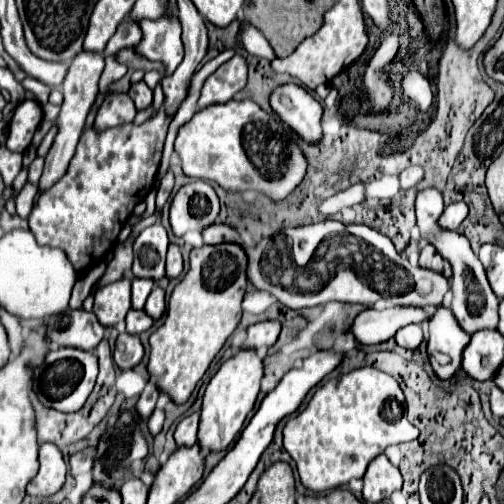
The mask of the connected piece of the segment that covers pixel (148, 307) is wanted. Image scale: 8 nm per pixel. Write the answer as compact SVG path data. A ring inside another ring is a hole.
M155 286L155 288L151 290L151 294L149 294L149 298L147 298L147 304L145 304L145 312L147 312L153 320L161 318L161 314L165 312L165 292L163 292L163 288Z

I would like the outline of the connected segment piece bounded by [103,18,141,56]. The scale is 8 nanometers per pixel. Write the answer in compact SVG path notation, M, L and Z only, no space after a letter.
M125 18L125 22L119 26L119 32L115 32L115 36L109 40L103 56L111 56L111 54L117 54L119 50L123 48L129 48L129 46L137 46L141 42L141 28L133 22L127 22L129 18Z

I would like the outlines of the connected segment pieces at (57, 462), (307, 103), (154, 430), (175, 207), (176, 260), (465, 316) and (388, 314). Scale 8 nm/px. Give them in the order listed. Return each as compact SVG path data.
M41 444L39 446L39 472L27 484L27 494L37 498L53 496L65 484L67 464L55 444Z
M281 84L271 92L269 104L273 112L277 112L281 120L307 142L317 142L321 138L323 108L305 88L297 84Z
M159 408L149 416L147 426L149 426L149 434L151 434L151 436L157 436L157 434L161 432L163 420L165 420L165 412L163 412L163 410L159 410Z
M201 180L185 184L171 200L169 222L175 236L183 236L189 230L201 232L215 224L219 214L219 200L215 190Z
M169 244L169 250L167 250L167 278L175 278L181 274L183 270L183 258L181 258L181 250L177 244Z
M425 188L417 194L417 200L415 200L415 210L417 212L417 226L421 228L421 238L429 244L433 244L439 254L451 262L453 266L453 278L451 278L451 292L453 292L453 302L451 302L451 312L457 320L457 324L469 334L473 336L475 332L479 332L479 328L487 328L487 330L493 330L497 328L497 306L499 306L499 298L491 292L491 286L485 278L485 270L481 266L481 276L475 276L477 274L477 256L475 252L471 250L469 246L469 240L457 232L453 232L453 236L445 230L441 230L437 226L437 218L439 214L443 212L443 194L437 190L437 188Z
M393 306L393 308L367 308L355 316L349 334L361 344L381 344L395 336L395 332L407 324L425 324L429 314L415 306Z

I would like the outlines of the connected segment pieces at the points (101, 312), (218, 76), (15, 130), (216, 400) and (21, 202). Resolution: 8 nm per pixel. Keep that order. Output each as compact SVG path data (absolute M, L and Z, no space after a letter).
M129 278L101 286L95 292L93 314L103 326L117 326L119 322L123 322L129 308L131 308L131 280Z
M233 56L229 62L221 64L203 84L199 96L199 108L211 104L229 102L247 82L247 62L243 56Z
M25 100L15 108L15 114L9 122L9 138L7 148L11 152L23 152L41 122L41 106L35 100Z
M239 350L235 356L225 360L215 376L209 380L203 394L203 410L199 422L199 446L209 450L225 450L235 436L243 430L247 414L253 410L259 384L263 378L263 360L255 350Z
M27 182L27 184L23 186L23 190L19 192L17 200L15 200L15 204L17 204L17 216L19 216L19 218L27 218L27 214L29 214L31 208L33 208L35 196L37 196L37 186L33 186L33 184Z

